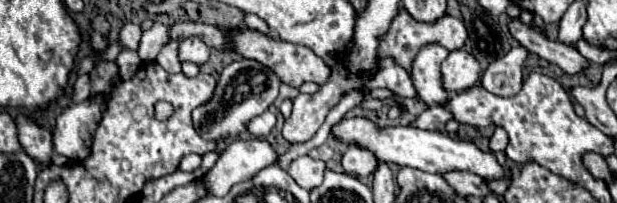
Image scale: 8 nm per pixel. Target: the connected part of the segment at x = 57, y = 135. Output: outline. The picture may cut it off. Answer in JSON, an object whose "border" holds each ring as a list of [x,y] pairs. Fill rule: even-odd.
{"border":[[[85,100],[71,104],[59,118],[53,130],[53,148],[69,160],[81,160],[91,150],[93,132],[101,120],[103,100]]]}

